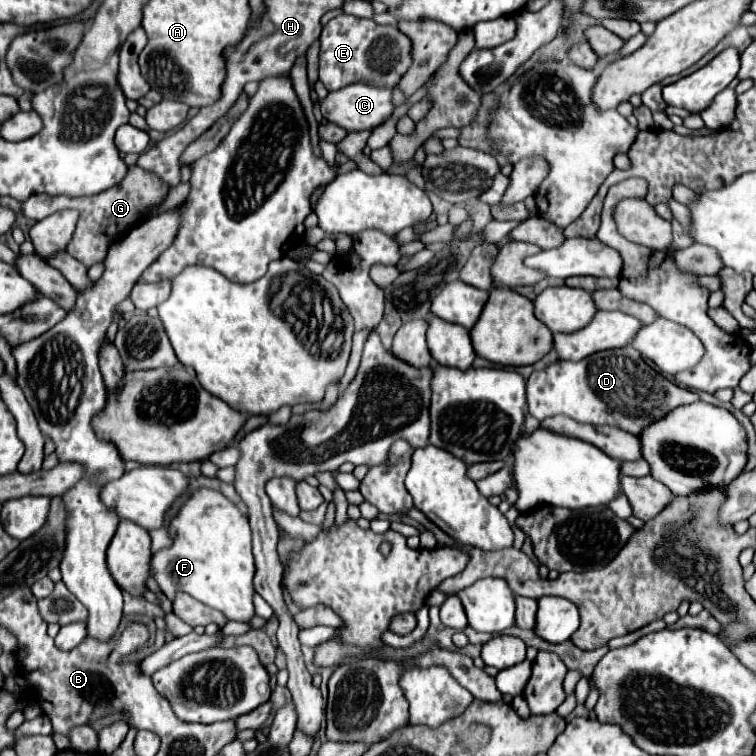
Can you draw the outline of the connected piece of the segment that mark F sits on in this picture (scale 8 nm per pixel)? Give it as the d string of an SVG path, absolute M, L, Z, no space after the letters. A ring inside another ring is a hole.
M198 489L170 521L168 531L172 531L172 547L158 551L152 557L158 587L168 597L174 591L184 591L200 603L222 611L230 621L252 621L256 593L252 581L256 565L248 517L242 515L222 493Z

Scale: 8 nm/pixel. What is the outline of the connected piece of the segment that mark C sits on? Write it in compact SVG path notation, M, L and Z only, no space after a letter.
M354 83L348 85L340 91L328 93L328 97L322 101L322 115L338 123L340 127L348 131L364 131L364 129L374 129L376 125L382 125L386 119L390 119L396 111L396 105L392 101L392 87L376 87L376 85L366 85L366 83Z

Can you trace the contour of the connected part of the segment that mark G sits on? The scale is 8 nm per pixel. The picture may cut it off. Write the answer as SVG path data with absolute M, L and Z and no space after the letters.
M134 165L134 167L128 169L128 175L116 187L110 187L108 191L102 191L100 195L80 197L80 199L64 199L64 195L56 197L56 199L52 199L50 195L30 195L26 201L22 201L20 211L22 211L24 217L38 221L38 219L48 217L54 211L60 211L60 209L78 209L80 216L66 251L74 259L78 259L82 265L92 267L94 263L100 263L104 259L108 247L116 239L120 239L120 235L124 235L136 223L140 223L144 213L152 205L158 205L164 199L166 193L168 193L168 185L164 185L154 175L148 175L138 165Z

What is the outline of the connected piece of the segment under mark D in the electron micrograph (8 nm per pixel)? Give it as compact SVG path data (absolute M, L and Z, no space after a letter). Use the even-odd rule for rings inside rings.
M630 345L622 347L622 349L598 351L598 353L584 357L580 361L558 361L558 363L548 365L542 371L534 371L526 381L526 397L528 397L528 413L532 417L536 417L538 421L542 421L546 417L554 417L554 415L566 415L578 423L620 427L632 435L640 435L648 425L660 421L676 407L700 401L698 393L678 387L676 383L672 383L670 379L666 379L658 371L654 371L638 355L638 351L632 349Z

